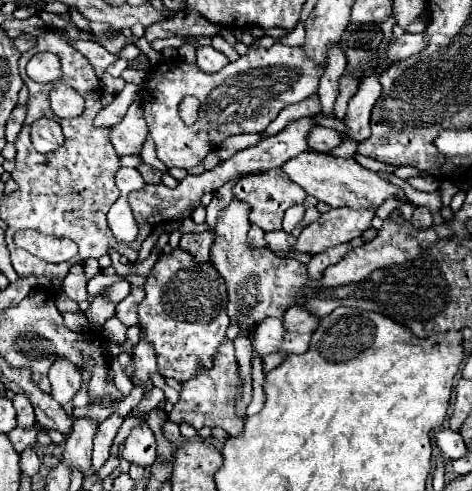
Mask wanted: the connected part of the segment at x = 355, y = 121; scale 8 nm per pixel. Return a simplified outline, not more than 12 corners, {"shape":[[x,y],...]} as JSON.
{"shape":[[375,75],[349,101],[345,135],[369,137],[371,109],[381,95]]}

